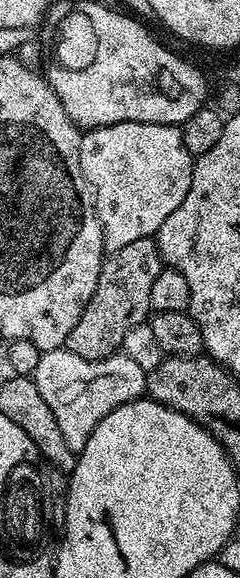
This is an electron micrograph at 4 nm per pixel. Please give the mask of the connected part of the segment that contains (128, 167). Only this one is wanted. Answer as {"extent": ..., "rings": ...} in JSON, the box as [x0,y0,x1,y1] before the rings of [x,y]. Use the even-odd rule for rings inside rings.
{"extent":[79,121,193,253],"rings":[[[122,121],[88,129],[79,143],[79,158],[95,198],[107,253],[116,253],[136,239],[155,237],[189,191],[193,158],[185,151],[183,130],[178,125]]]}

